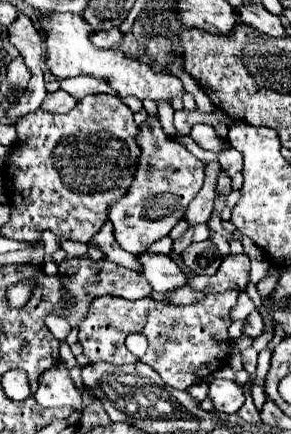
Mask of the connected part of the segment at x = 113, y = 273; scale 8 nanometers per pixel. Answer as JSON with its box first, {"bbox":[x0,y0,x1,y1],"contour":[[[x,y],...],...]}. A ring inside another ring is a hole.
{"bbox":[54,257,152,327],"contour":[[[90,257],[64,259],[58,265],[58,279],[60,279],[62,287],[72,295],[74,303],[68,309],[60,307],[60,303],[58,303],[54,307],[54,311],[56,311],[56,315],[66,319],[70,323],[70,327],[78,327],[82,323],[92,299],[98,295],[118,295],[124,299],[142,299],[142,297],[148,297],[152,291],[150,283],[146,283],[146,279],[142,279],[136,271],[130,271],[130,269],[110,263],[110,261],[92,261]]]}

